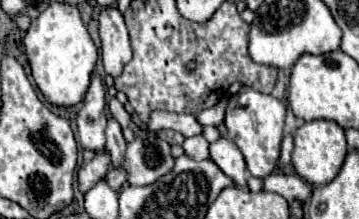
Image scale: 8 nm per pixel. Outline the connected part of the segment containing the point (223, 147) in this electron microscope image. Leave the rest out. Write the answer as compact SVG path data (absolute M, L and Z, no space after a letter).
M220 138L210 144L210 160L234 180L238 188L246 188L246 164L242 152L228 138Z

